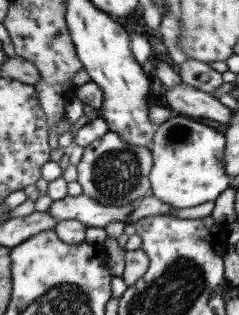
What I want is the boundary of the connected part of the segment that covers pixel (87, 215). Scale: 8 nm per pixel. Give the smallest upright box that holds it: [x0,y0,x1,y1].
[47,194,136,227]

